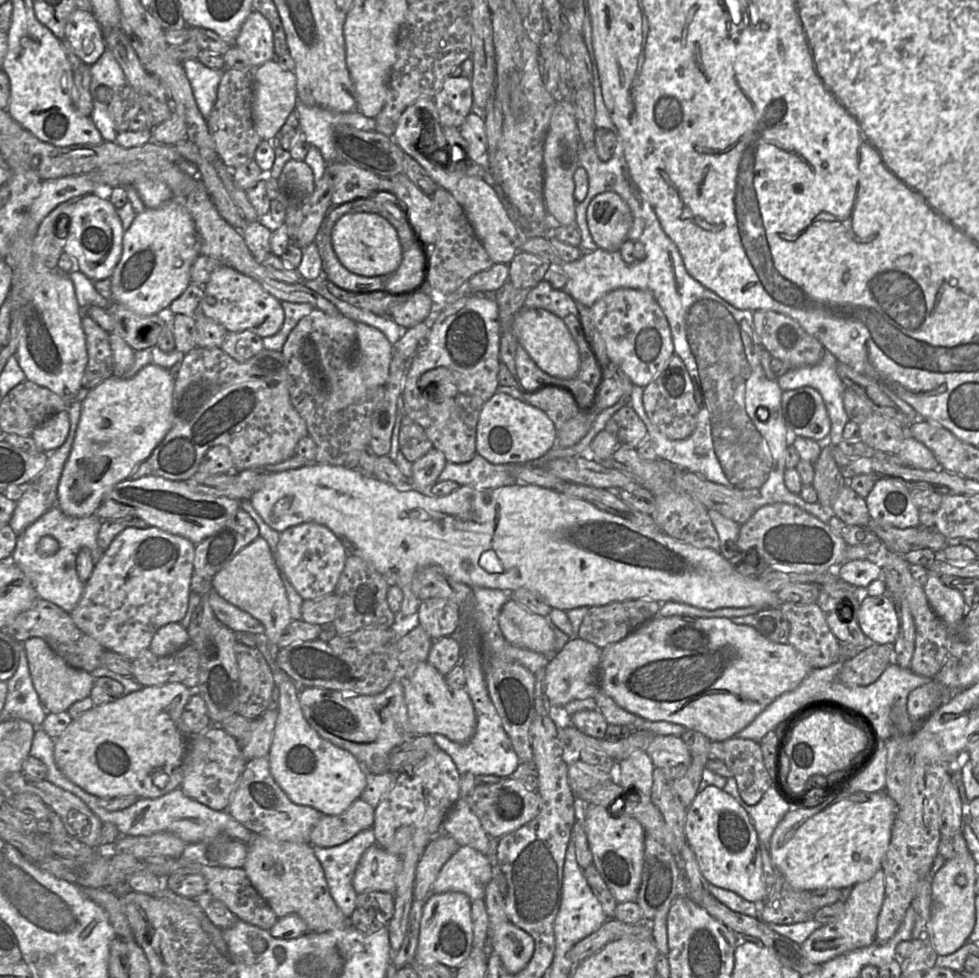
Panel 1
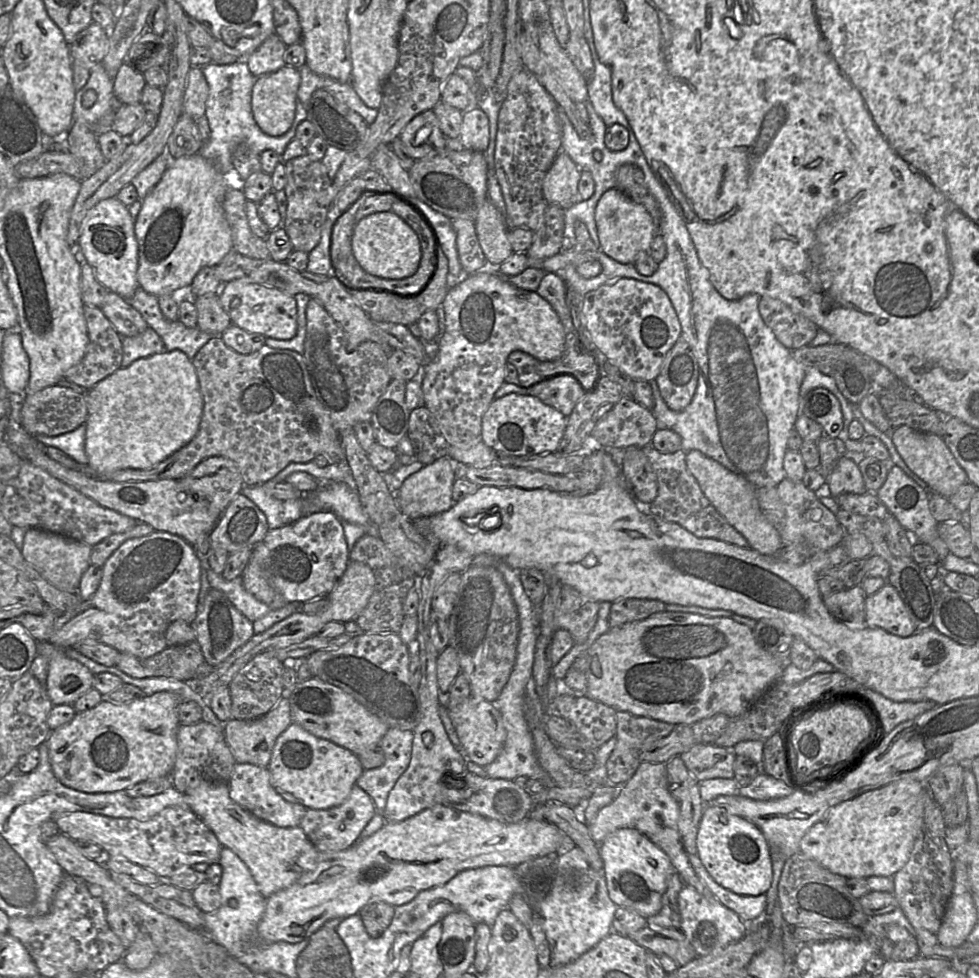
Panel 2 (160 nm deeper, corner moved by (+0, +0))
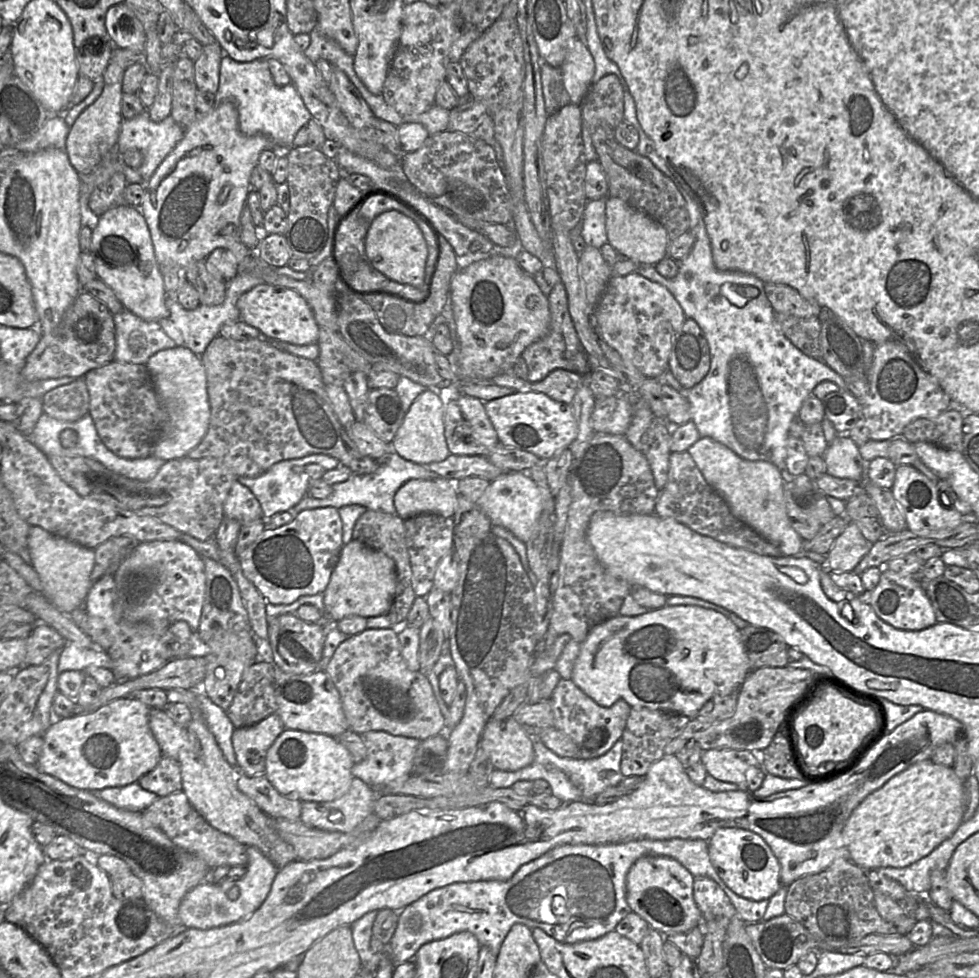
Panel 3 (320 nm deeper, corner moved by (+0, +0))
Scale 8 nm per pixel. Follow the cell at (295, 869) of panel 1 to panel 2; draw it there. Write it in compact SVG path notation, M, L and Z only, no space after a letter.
M201 782L184 793L184 800L216 835L221 845L232 850L247 865L265 898L289 887L317 865L320 852L301 826L282 828L259 819L231 799L229 784Z

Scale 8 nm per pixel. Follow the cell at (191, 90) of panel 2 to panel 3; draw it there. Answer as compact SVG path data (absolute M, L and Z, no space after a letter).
M218 43L203 46L201 55L194 62L194 77L198 90L213 94L217 92L223 56L227 55Z

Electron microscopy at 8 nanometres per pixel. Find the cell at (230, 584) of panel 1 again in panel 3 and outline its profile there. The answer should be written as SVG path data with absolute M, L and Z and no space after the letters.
M285 729L266 754L265 776L282 795L293 795L302 802L329 802L342 797L350 788L354 766L349 751L334 737Z

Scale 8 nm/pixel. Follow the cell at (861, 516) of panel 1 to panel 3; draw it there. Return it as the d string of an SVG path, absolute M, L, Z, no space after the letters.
M838 434L836 439L827 447L823 455L826 473L837 477L862 481L866 476L866 462L862 459L859 446L845 434Z

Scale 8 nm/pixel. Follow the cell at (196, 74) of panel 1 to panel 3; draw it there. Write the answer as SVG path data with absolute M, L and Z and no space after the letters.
M223 56L215 106L223 102L232 102L237 107L239 129L243 134L266 135L273 141L273 150L277 154L291 148L297 132L312 119L293 83L284 87L275 84L267 60L237 62L229 56Z

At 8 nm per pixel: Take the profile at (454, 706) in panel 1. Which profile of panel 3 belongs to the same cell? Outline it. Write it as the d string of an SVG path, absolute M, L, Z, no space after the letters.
M512 717L490 719L479 746L487 753L493 767L502 771L519 770L534 760L533 738Z

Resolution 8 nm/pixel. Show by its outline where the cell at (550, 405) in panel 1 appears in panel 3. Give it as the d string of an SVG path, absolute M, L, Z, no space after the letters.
M555 369L541 381L529 382L521 391L543 393L555 401L570 405L582 378L575 372Z

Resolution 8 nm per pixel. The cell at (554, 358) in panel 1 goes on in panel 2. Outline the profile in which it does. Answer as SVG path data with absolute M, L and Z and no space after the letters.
M492 266L460 279L453 283L443 300L444 334L435 353L422 366L424 406L435 417L449 446L481 440L482 418L495 399L495 392L505 383L505 367L512 351L522 351L545 362L560 358L565 348L565 332L556 312L536 292L515 287Z

